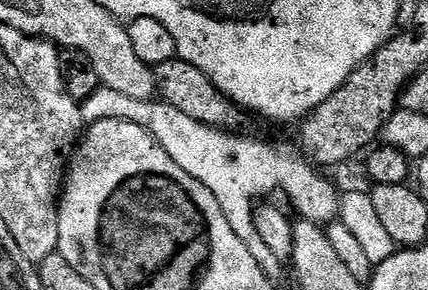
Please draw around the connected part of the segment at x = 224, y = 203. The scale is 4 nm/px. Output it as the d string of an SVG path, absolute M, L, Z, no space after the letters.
M103 86L86 102L83 101L81 107L85 123L99 122L102 119L122 119L144 128L168 152L172 160L175 160L180 168L184 168L184 172L188 172L188 176L200 180L200 184L204 184L204 188L208 188L208 192L218 198L220 208L227 213L228 224L232 224L232 232L236 232L236 236L240 236L240 240L248 244L257 262L262 262L264 258L260 232L256 232L254 223L254 198L260 197L261 194L283 190L287 200L310 224L330 224L339 217L340 191L337 185L331 179L329 182L322 175L325 173L315 169L295 147L294 151L290 146L269 146L265 141L250 136L234 136L234 133L225 129L200 124L161 100L138 101Z

